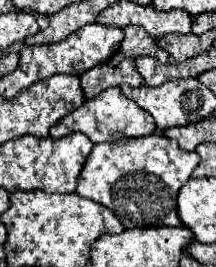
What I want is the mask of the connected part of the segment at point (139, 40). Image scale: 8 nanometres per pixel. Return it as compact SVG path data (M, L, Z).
M126 26L124 32L126 32L126 36L120 44L120 50L126 56L132 56L132 58L154 56L160 62L168 62L168 54L160 46L156 46L156 40L152 40L146 30L142 30L140 26Z

